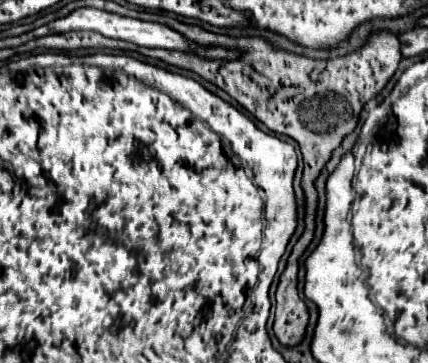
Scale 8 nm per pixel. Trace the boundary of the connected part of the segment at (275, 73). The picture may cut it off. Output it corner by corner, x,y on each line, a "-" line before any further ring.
379,30
373,32
367,38
367,44
351,54
345,56
335,56
335,58
307,58
303,54
293,54
283,48
273,46
273,42
263,40
259,42
259,74
263,74
271,86
263,86
253,82
247,74
243,74
243,62
241,60
231,60
231,62
221,62
221,60
203,60
197,58
195,54
185,54
179,50
161,50
161,48
139,48
129,42
119,42
105,38
101,34
89,34
89,32
67,32
67,34
51,34
45,38
31,40
23,46
17,48
17,52
31,52
35,48
45,48
45,50
81,50
81,48
111,48
111,50
131,50
131,52
141,52
149,58
163,60
165,64
179,66
185,70
191,70
205,78
207,82
217,84
221,90
225,90
233,100
237,100
245,110
249,110
257,120
261,120
269,130
281,132
291,136
303,154
303,178
301,178
301,188
307,200
307,212
305,212
305,230
297,244
293,246
291,256
287,258
287,266
279,278
277,284
277,310
275,310
275,336
279,338
281,344
285,346
295,346
301,342
309,314
305,302
299,298
297,292
297,272
299,272
299,258
309,246
313,238
313,228
315,228
315,198
317,192
313,188
313,180
329,160
333,148
337,148
343,140
345,134
353,132
359,120
359,112
367,100
371,100
375,94
383,90
387,80
395,74
397,64
401,60
399,52
399,40
393,32
389,30

